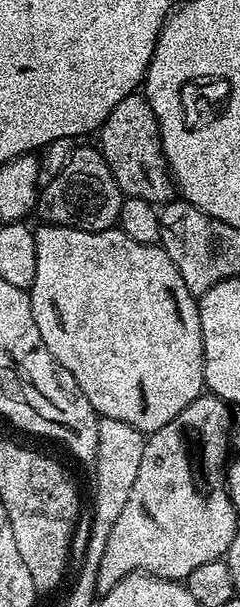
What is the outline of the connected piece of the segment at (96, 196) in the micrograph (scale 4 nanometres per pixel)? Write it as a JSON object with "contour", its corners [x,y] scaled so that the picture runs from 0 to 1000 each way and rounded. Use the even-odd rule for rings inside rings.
{"contour":[[[329,237],[313,242],[292,265],[267,269],[267,275],[221,295],[171,306],[150,351],[175,356],[171,362],[188,369],[279,371],[388,384],[488,372],[517,320],[450,269],[425,260],[421,244],[379,239]]]}

